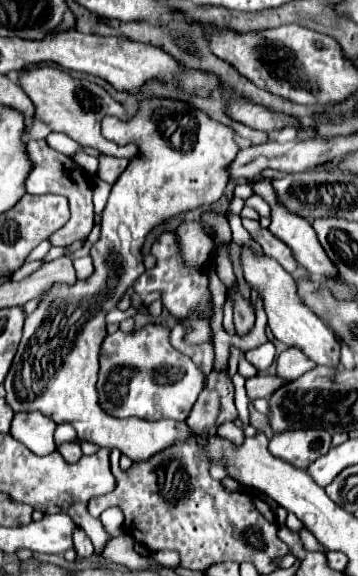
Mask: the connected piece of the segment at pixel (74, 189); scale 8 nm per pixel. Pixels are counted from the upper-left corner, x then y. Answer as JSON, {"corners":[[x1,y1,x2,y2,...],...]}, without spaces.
{"corners":[[29,140,27,148,29,148,29,154,31,154,31,160,35,162,35,168,33,168,33,172,29,174,29,180,27,180,27,192,29,194,63,194,63,196,67,196,69,206,71,206,69,222,49,238,51,244,65,248,73,242,87,240,87,236,89,236,89,232,95,224,93,222,93,216,95,216,93,214,93,202,91,202,91,182,85,180,83,170,69,156,63,156,63,154,55,152,53,148,47,146,45,140]]}

